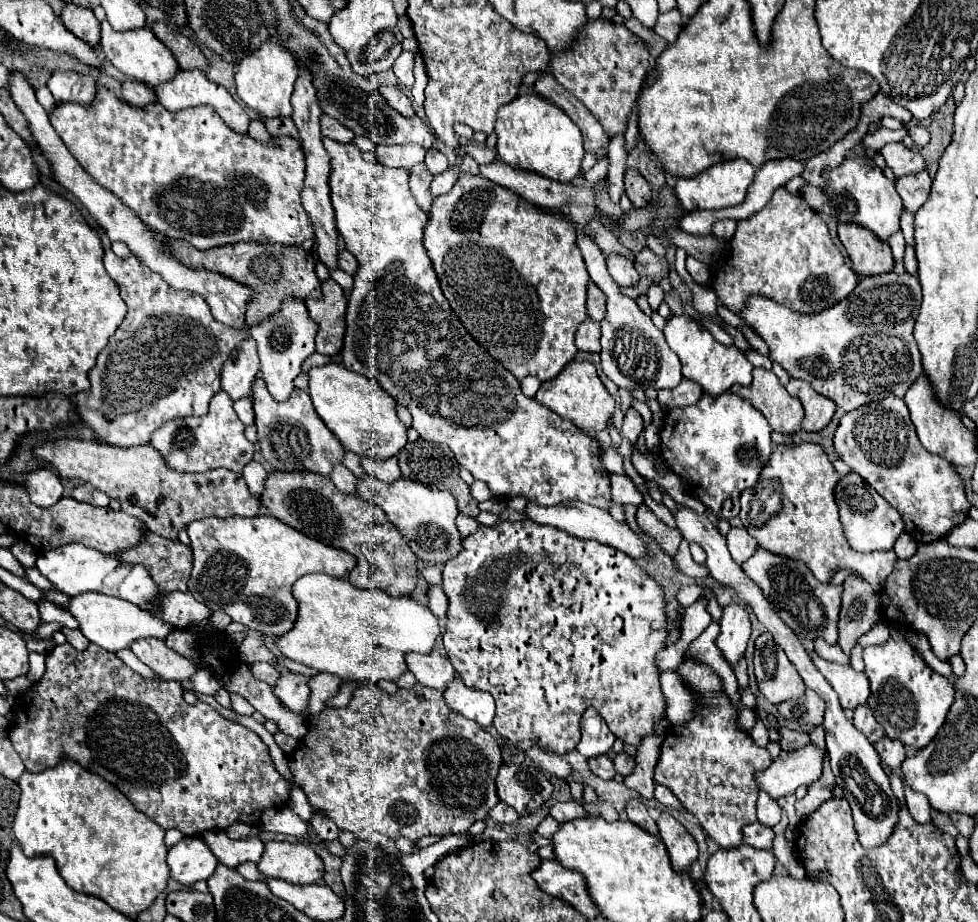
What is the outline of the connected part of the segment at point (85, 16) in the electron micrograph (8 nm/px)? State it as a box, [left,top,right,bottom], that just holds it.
[62,5,100,45]

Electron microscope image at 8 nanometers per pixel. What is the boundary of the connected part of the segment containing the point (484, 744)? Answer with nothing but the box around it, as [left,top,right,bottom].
[290,683,504,841]

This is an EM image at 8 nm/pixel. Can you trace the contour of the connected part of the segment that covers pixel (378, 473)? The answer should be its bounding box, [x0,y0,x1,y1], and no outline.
[362,457,402,483]

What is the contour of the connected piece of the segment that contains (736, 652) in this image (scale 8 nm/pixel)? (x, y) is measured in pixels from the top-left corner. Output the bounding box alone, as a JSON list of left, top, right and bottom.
[718,603,752,665]

